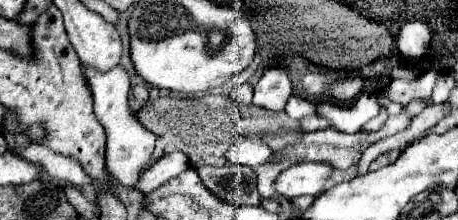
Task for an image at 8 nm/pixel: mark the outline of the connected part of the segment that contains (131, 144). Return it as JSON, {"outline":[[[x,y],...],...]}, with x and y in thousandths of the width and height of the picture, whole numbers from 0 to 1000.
{"outline":[[[251,300],[238,327],[212,327],[212,309],[181,309],[190,391],[203,436],[203,500],[212,545],[225,564],[234,609],[234,773],[255,809],[260,836],[286,855],[312,791],[312,755],[330,727],[338,673],[338,609],[325,600],[290,536],[290,509],[277,464],[282,418],[282,336],[269,300]]]}

